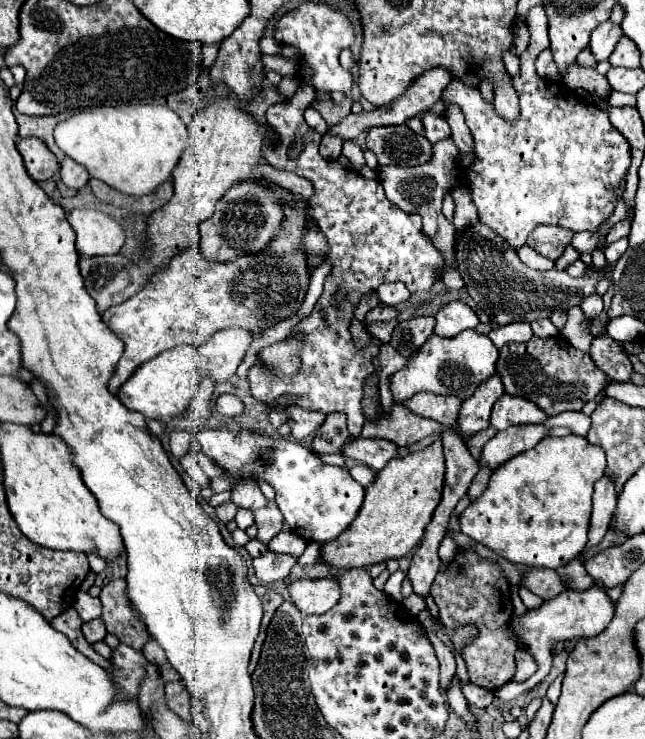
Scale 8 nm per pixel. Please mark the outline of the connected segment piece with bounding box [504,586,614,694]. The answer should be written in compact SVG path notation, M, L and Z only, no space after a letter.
M600 586L582 590L582 592L574 592L574 590L566 590L564 594L544 602L538 610L528 610L522 618L512 620L510 632L514 634L514 640L518 644L524 644L526 650L536 658L538 668L534 675L525 682L510 681L504 687L514 687L520 689L520 694L532 689L536 684L548 676L550 668L552 668L552 648L556 646L556 642L568 642L568 640L580 640L580 638L590 638L600 634L608 622L612 620L614 614L614 602L608 598L608 592Z

